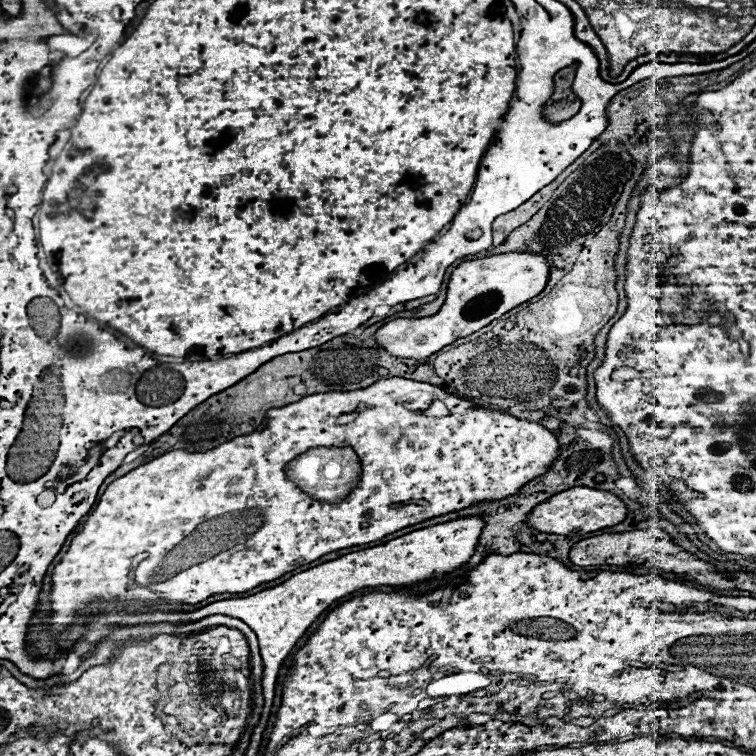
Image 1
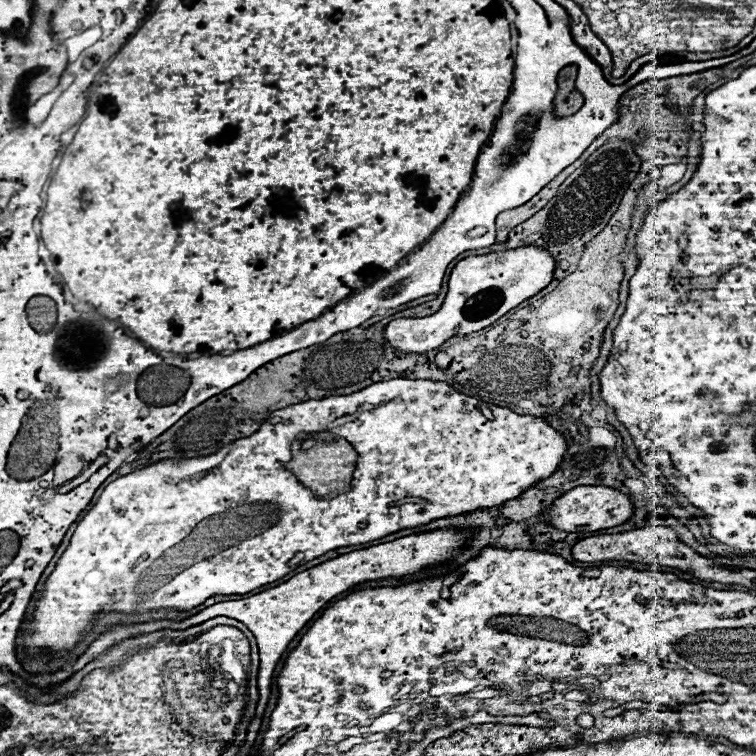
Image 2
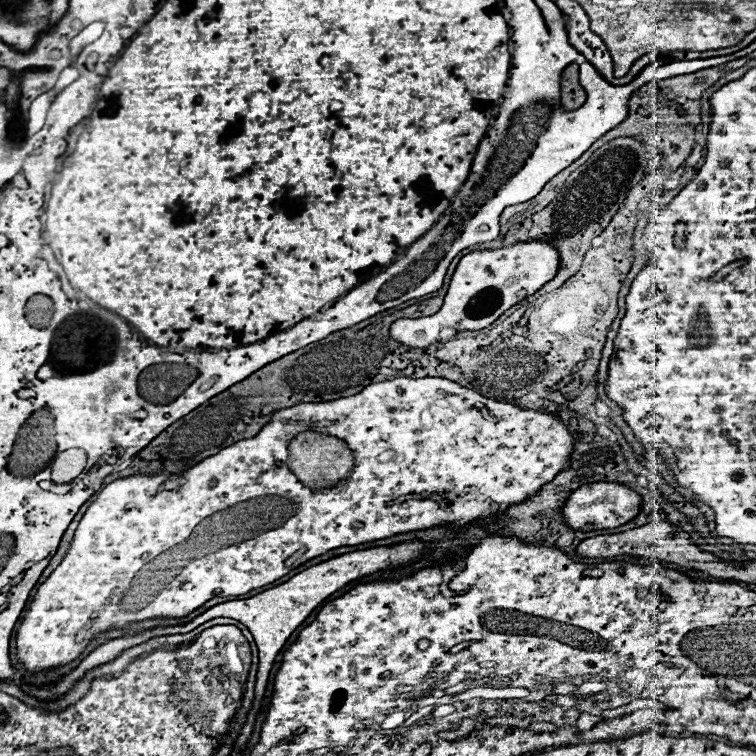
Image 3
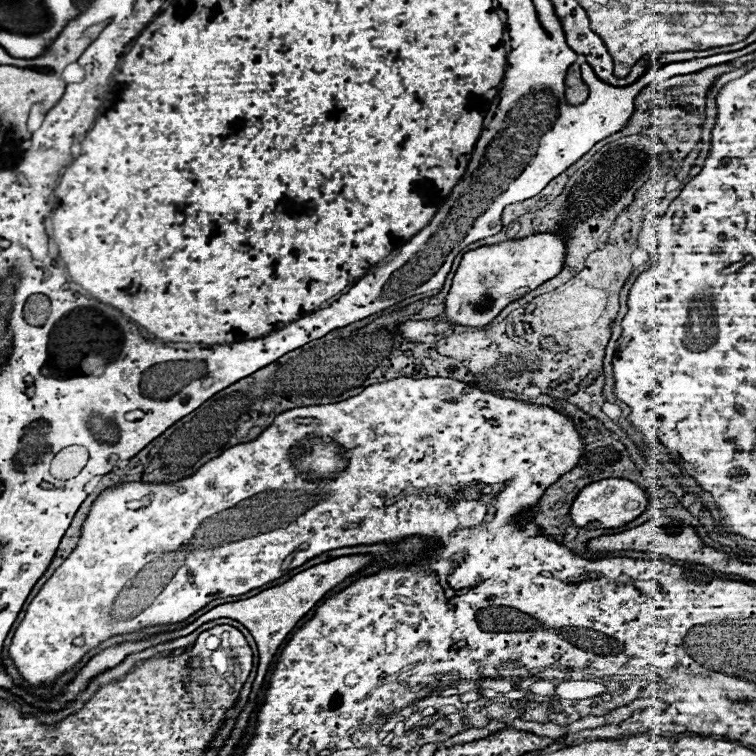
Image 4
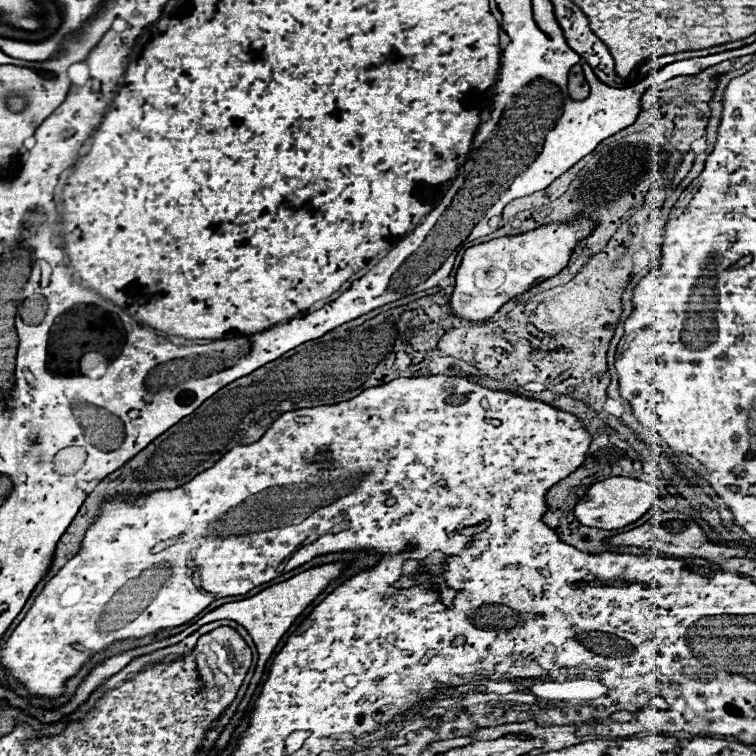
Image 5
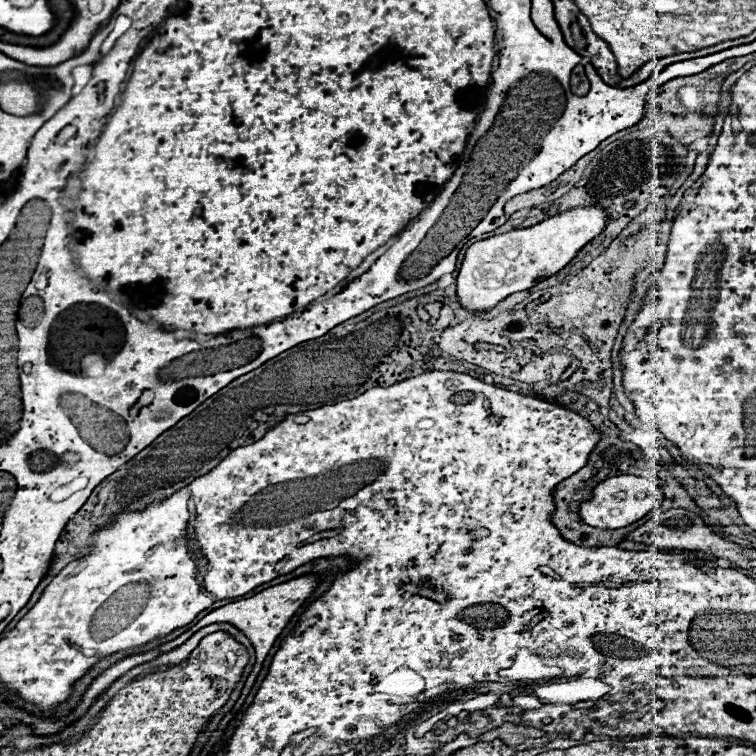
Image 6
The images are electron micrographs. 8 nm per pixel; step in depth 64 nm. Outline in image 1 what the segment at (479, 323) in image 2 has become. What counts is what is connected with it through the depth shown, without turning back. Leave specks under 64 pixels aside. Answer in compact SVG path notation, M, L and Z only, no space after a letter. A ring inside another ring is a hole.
M506 252L466 260L454 268L448 282L446 302L442 304L440 312L420 320L418 318L392 320L376 332L376 340L384 350L388 350L394 356L414 360L428 358L432 352L442 350L456 338L464 338L468 334L478 332L480 328L488 326L502 314L540 294L548 284L548 276L550 264L538 252Z

